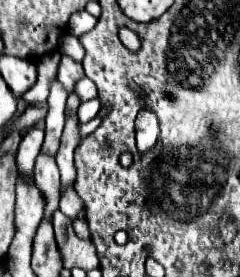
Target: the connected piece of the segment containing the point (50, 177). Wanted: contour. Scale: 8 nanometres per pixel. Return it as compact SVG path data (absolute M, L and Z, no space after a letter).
M44 153L38 155L36 159L36 171L34 171L36 185L40 187L40 193L46 197L44 205L44 219L50 221L52 213L58 209L58 199L60 199L60 173L56 167L56 161Z

